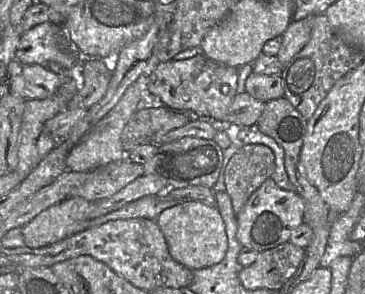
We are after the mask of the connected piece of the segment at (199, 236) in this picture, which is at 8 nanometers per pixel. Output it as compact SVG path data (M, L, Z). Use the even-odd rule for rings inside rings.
M183 202L162 211L155 220L162 232L170 256L190 270L203 269L221 262L228 249L224 220L216 206L201 202Z

